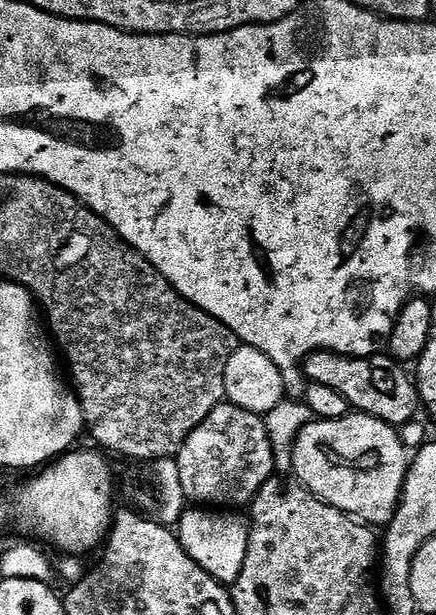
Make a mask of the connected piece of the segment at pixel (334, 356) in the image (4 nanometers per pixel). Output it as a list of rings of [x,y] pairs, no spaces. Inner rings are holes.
[[[313,351],[304,359],[306,364],[306,375],[318,387],[327,387],[338,395],[343,395],[351,403],[355,412],[363,415],[371,415],[380,421],[389,423],[395,429],[402,429],[405,423],[414,419],[414,414],[420,411],[420,396],[417,382],[412,378],[405,366],[397,359],[386,353],[370,355],[368,357],[355,357],[354,355],[341,355],[339,351]]]

